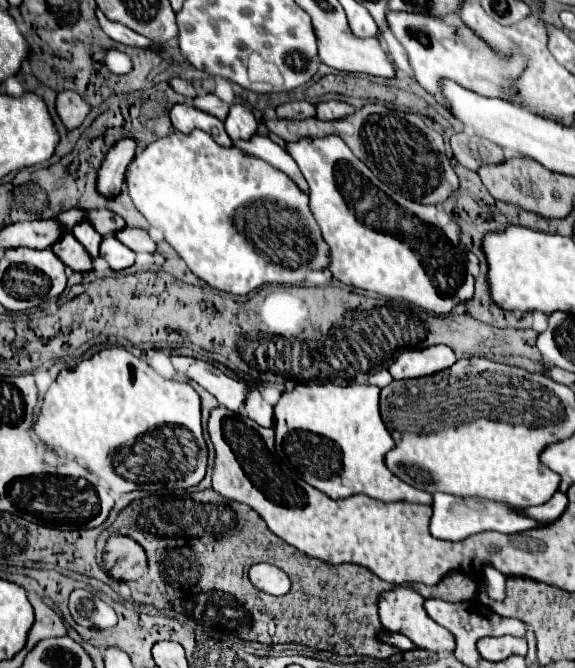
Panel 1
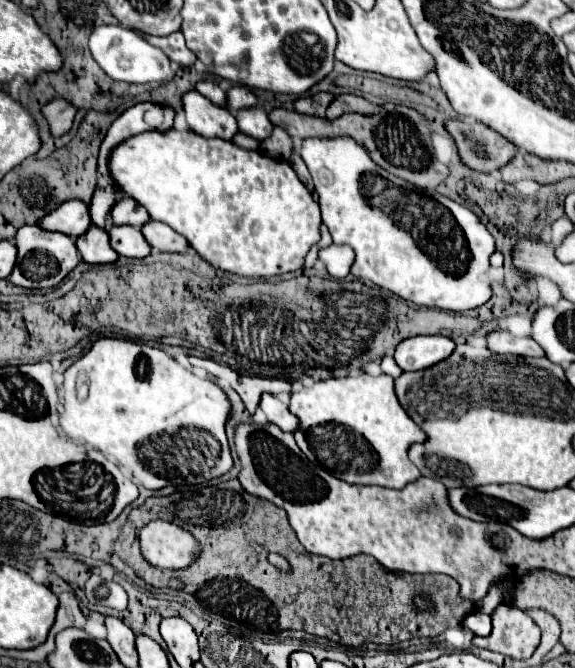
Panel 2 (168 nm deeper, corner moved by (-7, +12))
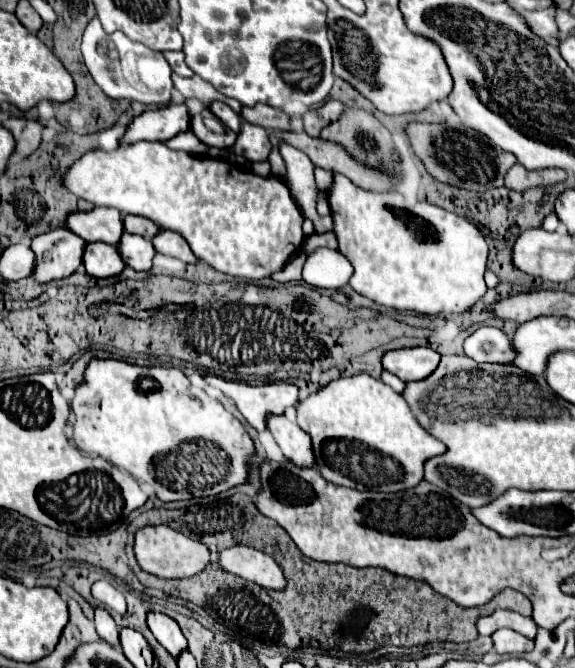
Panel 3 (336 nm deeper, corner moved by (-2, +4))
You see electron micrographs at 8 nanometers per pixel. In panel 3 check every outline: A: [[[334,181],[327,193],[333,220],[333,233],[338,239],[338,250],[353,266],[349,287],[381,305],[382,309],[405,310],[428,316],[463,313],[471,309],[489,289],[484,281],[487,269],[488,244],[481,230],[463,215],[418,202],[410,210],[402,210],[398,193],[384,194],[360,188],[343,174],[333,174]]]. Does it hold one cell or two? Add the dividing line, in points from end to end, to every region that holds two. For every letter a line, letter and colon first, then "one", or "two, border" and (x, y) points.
A: one

